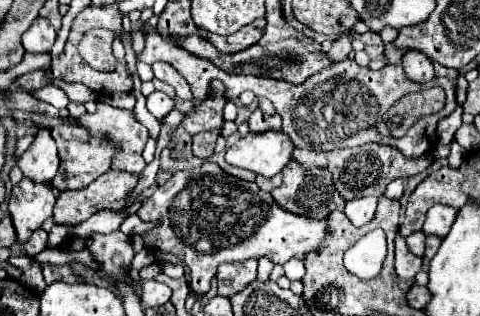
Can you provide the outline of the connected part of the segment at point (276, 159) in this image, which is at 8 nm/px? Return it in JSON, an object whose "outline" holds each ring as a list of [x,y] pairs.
{"outline":[[[284,131],[248,133],[236,145],[228,147],[226,161],[264,177],[274,177],[284,165],[288,165],[292,151],[294,143]]]}

